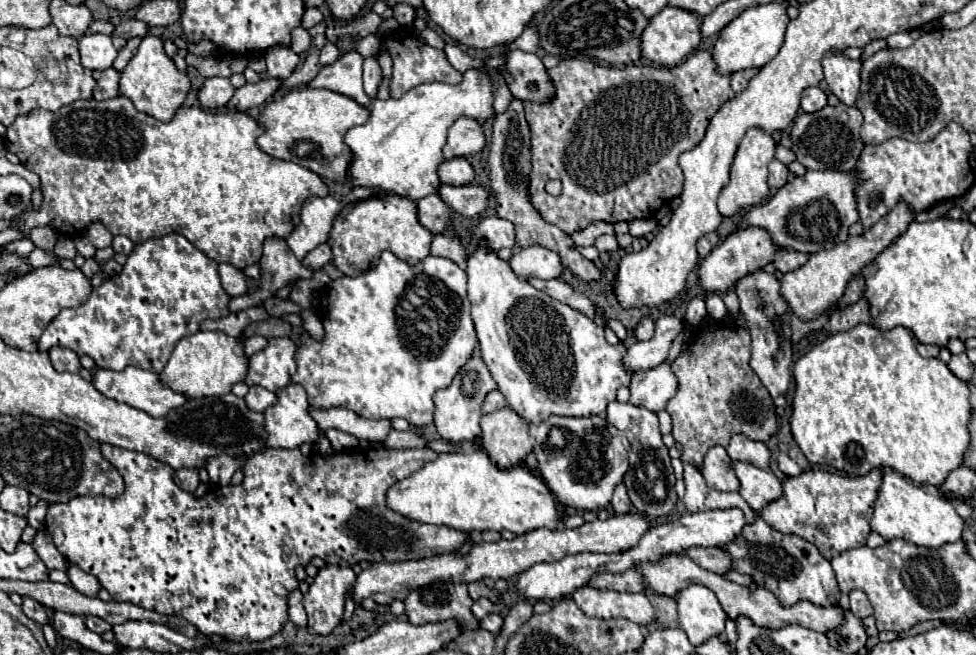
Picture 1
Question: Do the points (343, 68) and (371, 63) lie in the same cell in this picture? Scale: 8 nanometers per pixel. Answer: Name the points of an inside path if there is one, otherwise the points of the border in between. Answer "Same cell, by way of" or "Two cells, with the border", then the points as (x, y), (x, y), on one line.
Two cells, with the border (364, 59), (362, 67), (362, 79), (364, 82), (365, 92), (371, 100)

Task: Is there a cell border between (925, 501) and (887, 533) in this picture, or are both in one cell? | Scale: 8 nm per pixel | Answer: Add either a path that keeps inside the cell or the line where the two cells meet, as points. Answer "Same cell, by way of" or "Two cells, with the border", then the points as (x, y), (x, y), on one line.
Same cell, by way of (905, 514)

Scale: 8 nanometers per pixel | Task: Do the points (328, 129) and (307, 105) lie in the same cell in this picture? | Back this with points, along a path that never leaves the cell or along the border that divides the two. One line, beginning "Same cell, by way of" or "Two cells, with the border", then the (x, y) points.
Same cell, by way of (309, 123)

